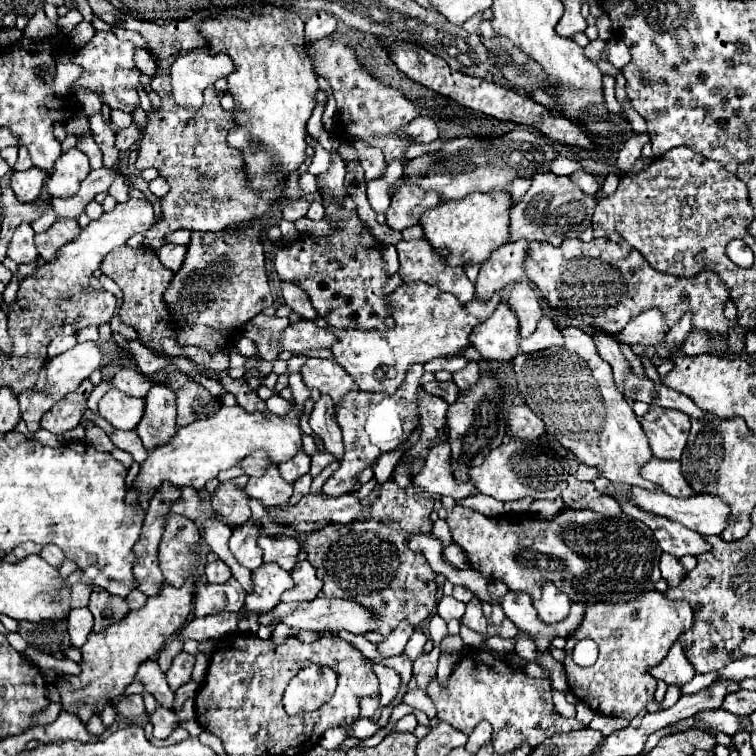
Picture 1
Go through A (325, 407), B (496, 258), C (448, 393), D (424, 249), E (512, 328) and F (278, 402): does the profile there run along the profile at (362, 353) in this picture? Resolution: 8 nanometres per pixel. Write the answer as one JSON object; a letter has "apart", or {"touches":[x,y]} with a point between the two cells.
{"A":"apart","B":{"touches":[489,299]},"C":"apart","D":{"touches":[440,290]},"E":{"touches":[482,321]},"F":"apart"}

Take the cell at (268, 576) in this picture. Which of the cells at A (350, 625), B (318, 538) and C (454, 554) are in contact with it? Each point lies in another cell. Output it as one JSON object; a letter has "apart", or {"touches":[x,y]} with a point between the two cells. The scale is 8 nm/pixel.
{"A":{"touches":[271,609]},"B":"apart","C":"apart"}

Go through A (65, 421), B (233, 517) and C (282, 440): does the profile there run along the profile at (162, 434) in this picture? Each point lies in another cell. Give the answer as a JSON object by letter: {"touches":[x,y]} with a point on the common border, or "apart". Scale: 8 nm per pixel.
{"A":"apart","B":"apart","C":{"touches":[164,443]}}

